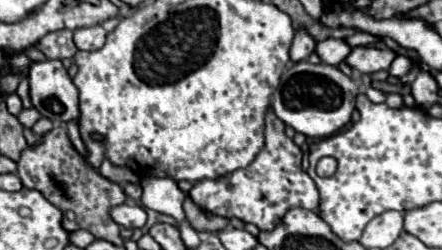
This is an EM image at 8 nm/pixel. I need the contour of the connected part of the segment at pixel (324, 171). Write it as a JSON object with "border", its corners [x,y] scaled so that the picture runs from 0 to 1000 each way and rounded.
{"border":[[[733,628],[715,668],[715,688],[724,708],[744,708],[762,680],[762,644],[758,632]]]}

